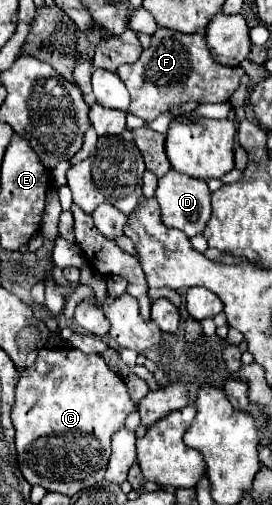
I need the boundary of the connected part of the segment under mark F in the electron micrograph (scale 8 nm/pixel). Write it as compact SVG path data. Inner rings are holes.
M158 27L152 35L152 43L142 51L140 59L130 65L118 67L118 77L124 81L130 93L130 113L142 121L154 121L160 113L168 111L172 105L186 101L196 103L222 103L238 89L242 67L218 65L210 51L206 49L206 39L202 33L180 33L166 27Z

